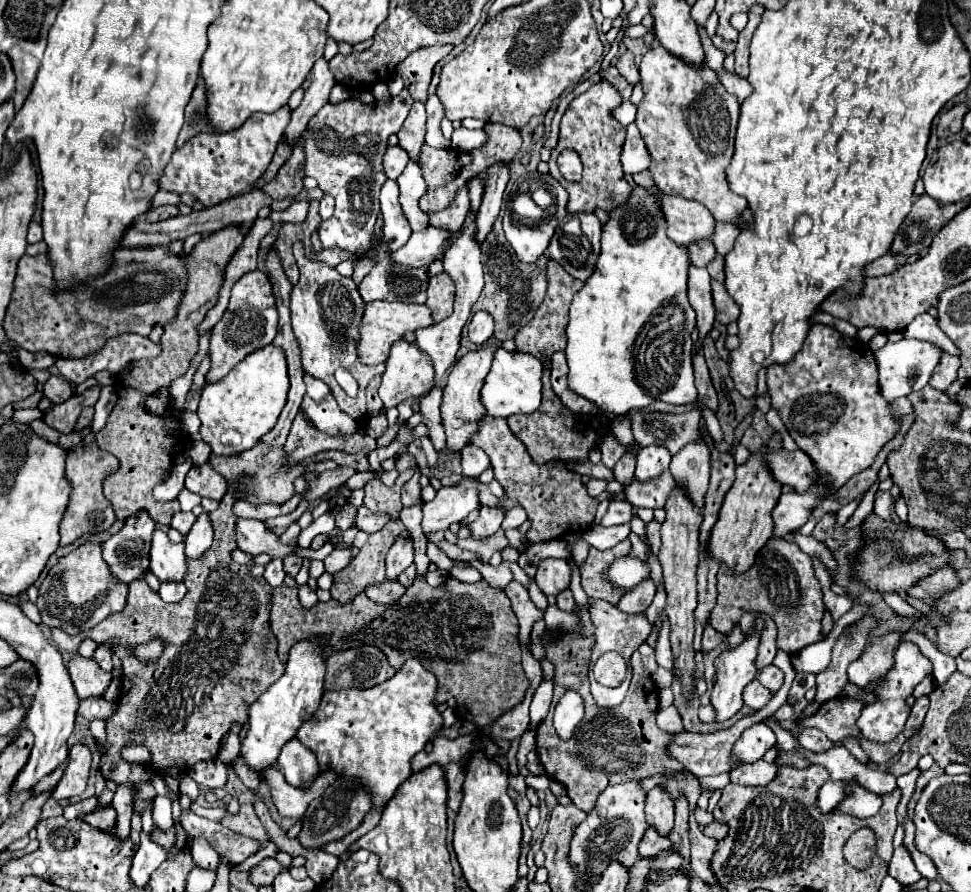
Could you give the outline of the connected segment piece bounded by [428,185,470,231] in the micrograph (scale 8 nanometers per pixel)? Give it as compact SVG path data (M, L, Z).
M464 185L462 189L458 189L458 197L450 203L450 209L428 213L428 225L440 225L440 227L448 227L450 231L458 231L458 227L462 227L468 207L470 203L468 203L468 193Z

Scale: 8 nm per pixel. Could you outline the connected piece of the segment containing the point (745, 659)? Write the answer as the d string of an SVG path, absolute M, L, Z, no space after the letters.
M754 631L754 633L746 635L742 645L738 645L736 649L726 649L722 655L716 657L716 661L714 661L714 665L716 665L716 683L714 683L714 689L712 689L712 695L710 695L710 703L716 711L716 717L714 717L716 723L728 721L730 717L734 717L742 709L742 705L744 705L742 689L758 675L758 671L754 667L758 645L760 645L760 631Z

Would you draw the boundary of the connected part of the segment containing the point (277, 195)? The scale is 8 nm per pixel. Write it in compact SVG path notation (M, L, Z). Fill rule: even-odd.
M294 145L290 159L280 167L276 177L262 187L262 191L266 195L270 195L272 199L284 199L288 195L296 197L304 187L304 177L306 177L304 175L304 159L306 159L304 147Z

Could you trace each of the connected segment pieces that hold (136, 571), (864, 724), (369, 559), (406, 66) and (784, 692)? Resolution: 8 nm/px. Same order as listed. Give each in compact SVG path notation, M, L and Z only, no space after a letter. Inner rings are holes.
M140 511L128 517L124 521L124 527L118 533L114 533L108 541L102 543L102 557L110 565L110 571L114 573L114 577L130 583L134 579L140 579L142 573L146 573L150 563L150 541L152 541L154 529L156 529L156 523L150 521L150 515L146 511Z
M902 643L896 651L896 663L894 667L888 671L888 675L884 679L880 679L876 685L876 697L878 701L876 703L870 703L862 709L862 715L858 719L858 727L862 731L862 735L870 741L876 741L876 743L888 743L892 741L904 727L906 719L908 719L908 713L910 713L910 707L906 705L906 697L912 695L914 687L932 673L932 663L928 657L924 657L920 653L920 649L914 645L914 643Z
M390 521L384 529L370 535L368 543L360 549L360 553L350 561L350 565L338 573L334 573L334 585L330 589L332 599L346 605L358 593L366 591L366 587L382 583L384 579L384 557L398 535L404 531L402 521Z
M434 45L434 47L424 47L406 57L398 65L398 75L402 75L406 89L410 91L414 101L424 101L428 99L428 85L432 79L432 71L440 59L444 59L452 51L452 45Z
M778 651L778 655L774 657L774 665L776 665L776 667L780 667L780 669L784 671L786 679L784 679L781 689L776 695L774 695L774 697L772 697L764 708L755 712L753 715L743 717L740 721L736 721L732 727L722 729L722 731L716 731L716 733L708 733L708 735L696 735L696 733L688 733L688 731L674 733L674 735L672 735L672 743L666 747L666 749L668 749L668 753L670 753L676 761L680 761L680 763L684 765L684 769L686 769L686 771L690 771L690 773L692 773L692 775L696 775L696 777L718 775L718 773L726 773L726 771L730 771L730 769L738 767L736 763L732 763L732 761L730 761L730 751L732 751L732 747L734 747L736 739L740 737L740 733L742 733L746 727L752 727L752 725L762 722L763 718L771 717L775 711L787 703L786 701L790 685L792 685L794 677L796 677L796 671L794 671L792 661L790 661L790 653L786 653L786 651Z

